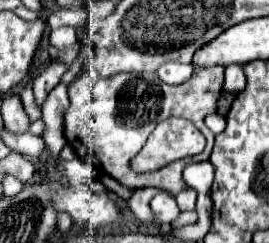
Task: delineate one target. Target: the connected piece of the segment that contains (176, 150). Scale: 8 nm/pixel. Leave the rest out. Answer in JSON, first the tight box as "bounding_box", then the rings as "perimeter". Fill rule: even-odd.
{"bounding_box":[131,118,205,172],"perimeter":[[[167,118],[157,124],[153,134],[147,140],[147,146],[131,160],[131,168],[135,172],[151,172],[159,170],[175,160],[195,156],[203,152],[205,138],[203,134],[183,118]]]}

